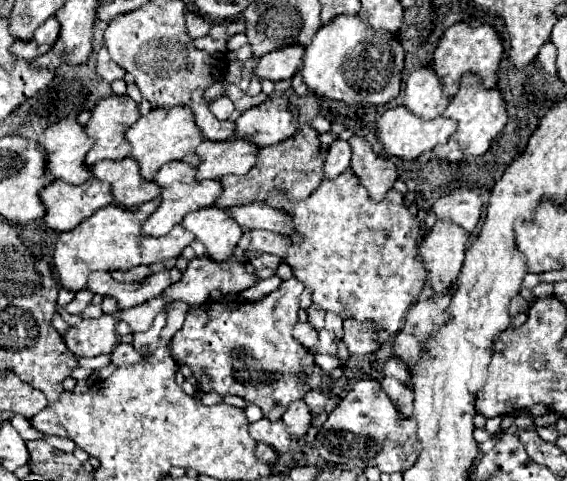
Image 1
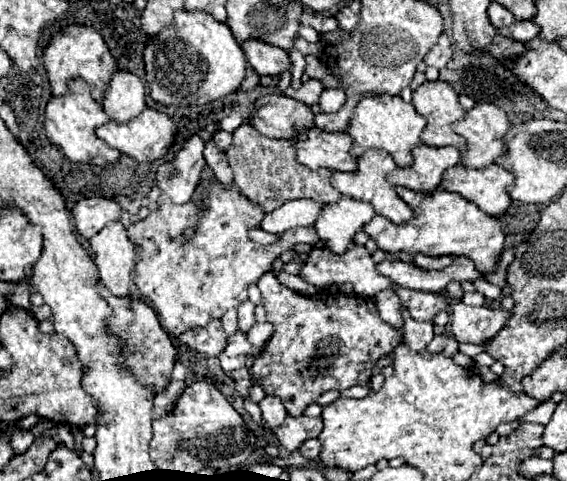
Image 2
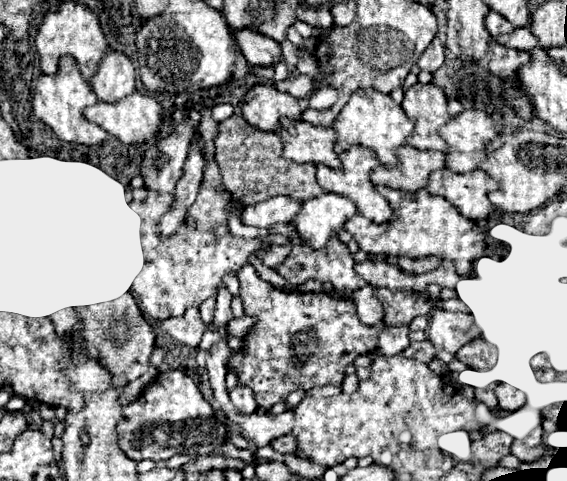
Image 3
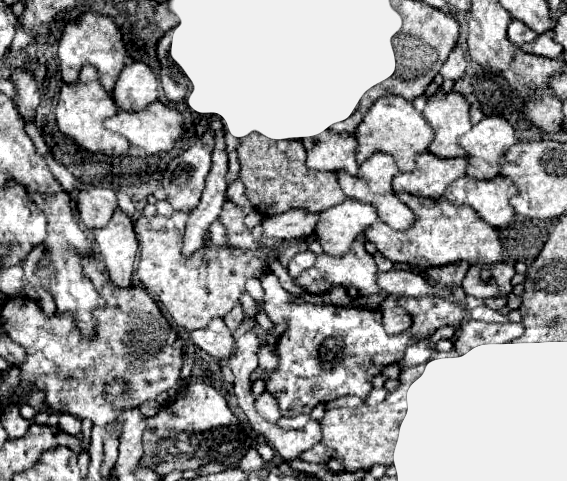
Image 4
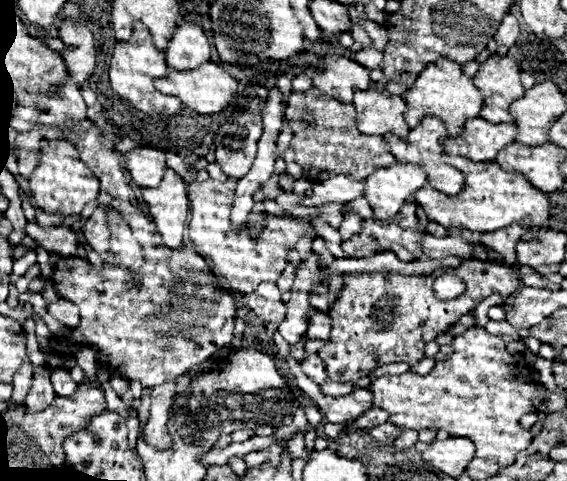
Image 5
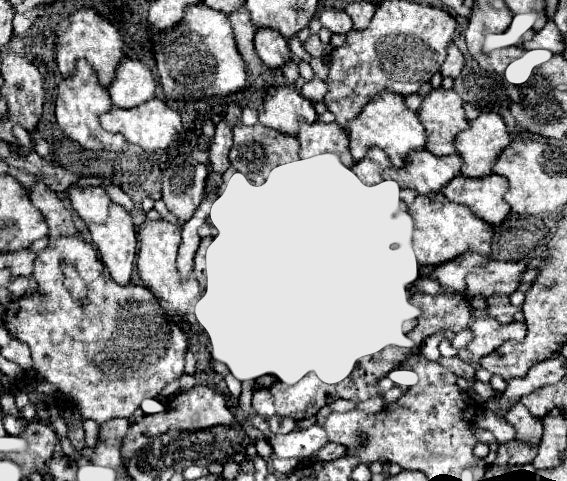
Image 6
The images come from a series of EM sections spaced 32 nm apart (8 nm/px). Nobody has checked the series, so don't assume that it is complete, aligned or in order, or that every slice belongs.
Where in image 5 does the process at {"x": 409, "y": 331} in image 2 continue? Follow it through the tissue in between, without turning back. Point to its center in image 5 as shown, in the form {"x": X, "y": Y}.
{"x": 467, "y": 321}

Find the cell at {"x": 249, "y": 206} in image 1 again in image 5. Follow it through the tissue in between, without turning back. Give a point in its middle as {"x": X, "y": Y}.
{"x": 341, "y": 190}

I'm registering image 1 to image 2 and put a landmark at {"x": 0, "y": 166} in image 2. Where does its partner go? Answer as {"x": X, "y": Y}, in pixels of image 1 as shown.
{"x": 555, "y": 154}

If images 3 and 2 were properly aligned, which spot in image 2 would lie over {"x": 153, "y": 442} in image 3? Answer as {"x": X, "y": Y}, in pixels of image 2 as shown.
{"x": 184, "y": 455}

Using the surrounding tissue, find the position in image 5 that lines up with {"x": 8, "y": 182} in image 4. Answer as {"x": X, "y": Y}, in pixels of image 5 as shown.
{"x": 61, "y": 142}

